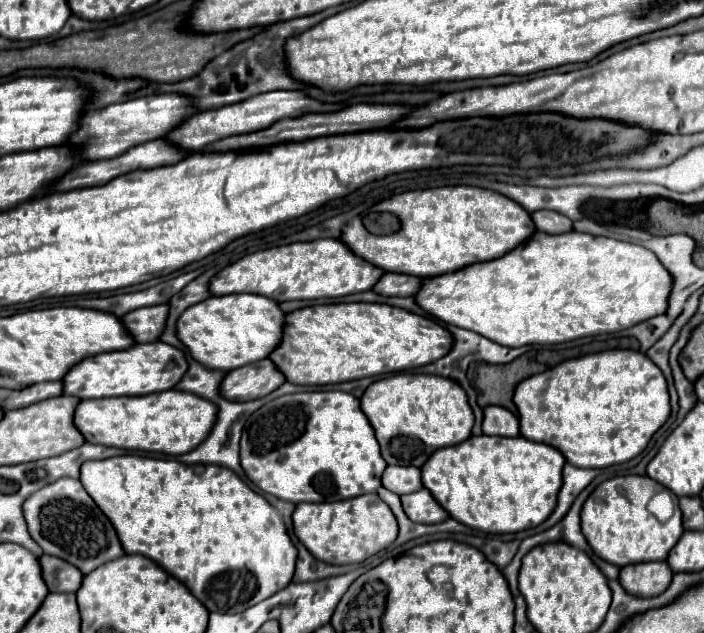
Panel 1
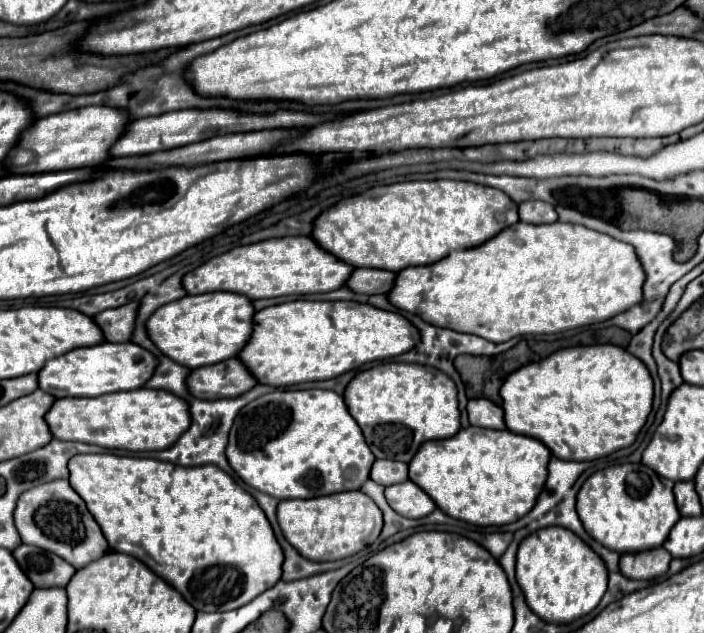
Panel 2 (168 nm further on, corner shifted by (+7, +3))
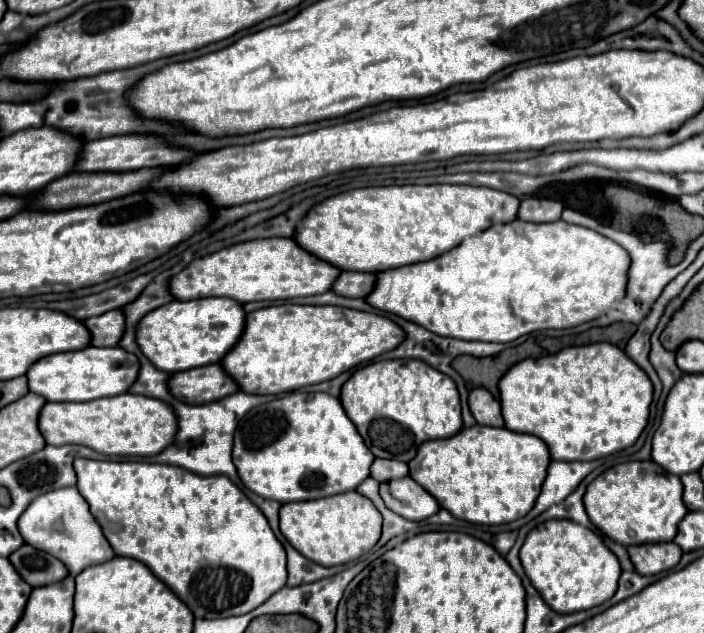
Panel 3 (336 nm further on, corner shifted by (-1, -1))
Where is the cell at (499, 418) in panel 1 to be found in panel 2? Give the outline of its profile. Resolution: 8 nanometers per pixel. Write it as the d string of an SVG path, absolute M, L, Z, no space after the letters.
M472 399L468 403L470 425L486 427L486 429L506 429L504 411L488 399Z

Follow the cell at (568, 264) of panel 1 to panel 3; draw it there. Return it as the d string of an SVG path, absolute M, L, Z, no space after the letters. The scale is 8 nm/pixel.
M514 219L510 223L496 223L464 239L450 253L442 253L436 259L376 273L378 281L366 297L366 303L370 301L376 309L400 315L442 337L506 343L532 331L568 329L600 317L622 297L628 265L628 253L596 231L566 221L526 223Z

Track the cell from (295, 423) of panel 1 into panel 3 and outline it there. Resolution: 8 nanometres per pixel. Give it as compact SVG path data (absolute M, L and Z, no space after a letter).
M294 391L258 405L242 417L234 435L232 461L238 469L238 477L250 491L264 499L290 503L354 491L370 475L374 455L366 449L366 445L362 445L362 437L358 437L358 431L350 425L350 419L336 397L328 393Z

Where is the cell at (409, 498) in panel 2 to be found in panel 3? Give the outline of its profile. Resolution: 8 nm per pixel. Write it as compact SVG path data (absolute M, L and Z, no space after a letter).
M408 475L380 483L380 497L390 511L410 521L422 521L438 511L434 497Z

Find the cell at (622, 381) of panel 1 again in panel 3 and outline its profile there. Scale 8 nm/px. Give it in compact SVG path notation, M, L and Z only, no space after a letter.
M612 343L566 347L540 359L528 357L510 367L500 379L498 389L504 427L540 437L548 445L550 457L556 461L592 461L634 445L648 423L648 407L654 393L646 373L642 373L642 369L638 369L638 365Z

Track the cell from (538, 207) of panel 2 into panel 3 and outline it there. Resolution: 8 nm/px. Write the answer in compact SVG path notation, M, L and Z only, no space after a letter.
M528 197L520 201L518 207L518 217L522 221L532 221L532 223L550 223L558 221L562 213L562 203L554 199L540 199L540 197Z

